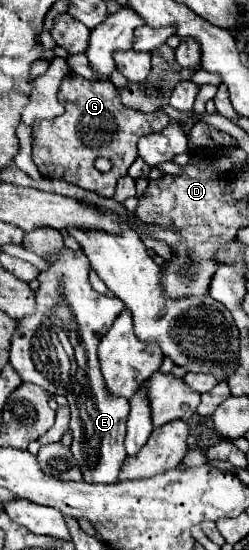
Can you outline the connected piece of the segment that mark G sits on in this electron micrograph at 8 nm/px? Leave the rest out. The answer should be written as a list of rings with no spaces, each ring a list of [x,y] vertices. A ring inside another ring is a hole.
[[[73,72],[63,78],[59,100],[65,106],[65,114],[33,124],[33,162],[45,178],[77,184],[99,196],[113,196],[117,180],[127,176],[129,166],[137,158],[139,138],[161,132],[169,124],[169,116],[163,110],[149,114],[133,110],[121,104],[117,92],[119,88],[109,80],[91,82]],[[97,158],[111,160],[113,168],[105,174],[99,172],[93,166]]]

